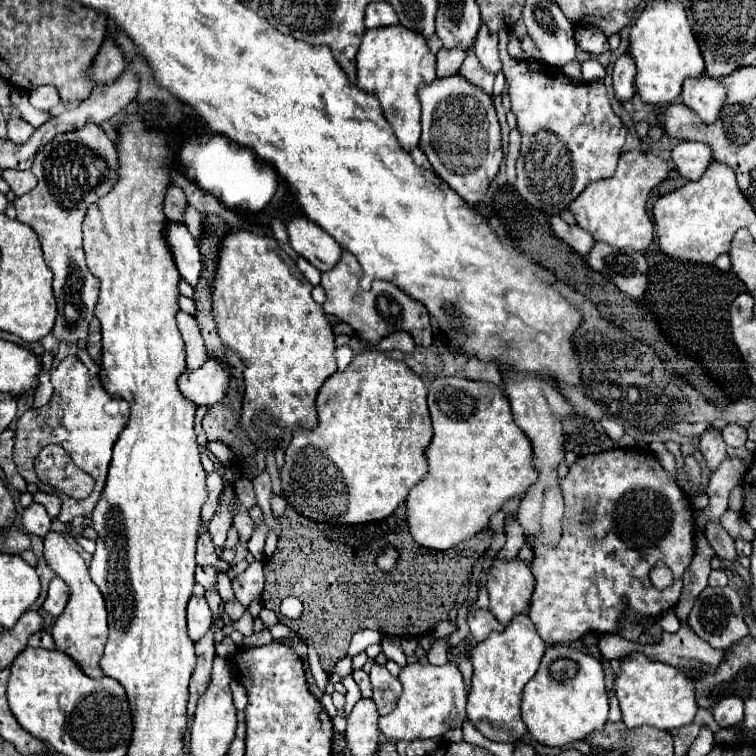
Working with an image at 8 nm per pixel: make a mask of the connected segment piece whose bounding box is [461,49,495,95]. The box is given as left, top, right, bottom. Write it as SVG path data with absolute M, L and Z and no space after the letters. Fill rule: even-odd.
M473 49L467 53L467 59L461 65L461 75L465 79L469 79L471 83L475 83L477 87L481 87L483 91L487 91L489 95L493 93L493 79L495 79L495 75L487 73L483 69L483 65L479 63L479 59L477 59L477 55L475 55Z

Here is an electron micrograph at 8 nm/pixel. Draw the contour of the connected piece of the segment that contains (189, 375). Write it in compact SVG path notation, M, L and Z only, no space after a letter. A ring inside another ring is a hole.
M209 357L199 369L185 371L179 377L179 389L187 399L195 401L195 405L211 407L223 399L229 379L227 363L217 357Z

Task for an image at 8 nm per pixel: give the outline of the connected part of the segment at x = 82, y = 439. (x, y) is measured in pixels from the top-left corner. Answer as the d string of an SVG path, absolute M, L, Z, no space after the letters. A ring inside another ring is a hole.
M77 357L63 359L59 363L59 367L51 371L51 383L55 387L55 393L53 393L51 401L41 409L25 411L21 415L21 419L17 421L17 437L15 437L13 459L15 459L15 465L21 473L21 477L27 483L35 483L41 491L59 494L61 501L63 501L59 521L69 523L77 515L89 517L93 507L97 505L97 501L101 497L101 491L105 487L113 445L115 445L119 433L123 431L123 427L129 421L129 403L119 399L119 397L109 395L107 391L103 391L103 385L101 385L99 377L91 377L89 369ZM51 443L57 443L65 451L69 451L69 457L73 459L73 463L95 479L95 489L87 499L81 499L81 501L67 499L63 493L55 488L43 485L39 481L39 477L35 475L35 469L33 469L35 457L39 455L39 451L45 445L51 445Z

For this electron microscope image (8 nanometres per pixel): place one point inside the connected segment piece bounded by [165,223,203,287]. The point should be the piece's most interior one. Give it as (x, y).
(185, 250)

